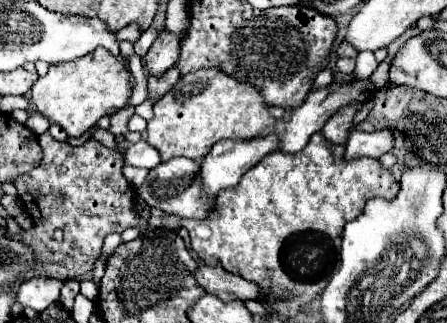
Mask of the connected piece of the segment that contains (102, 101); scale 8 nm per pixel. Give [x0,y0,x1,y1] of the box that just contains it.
[30,47,128,137]

